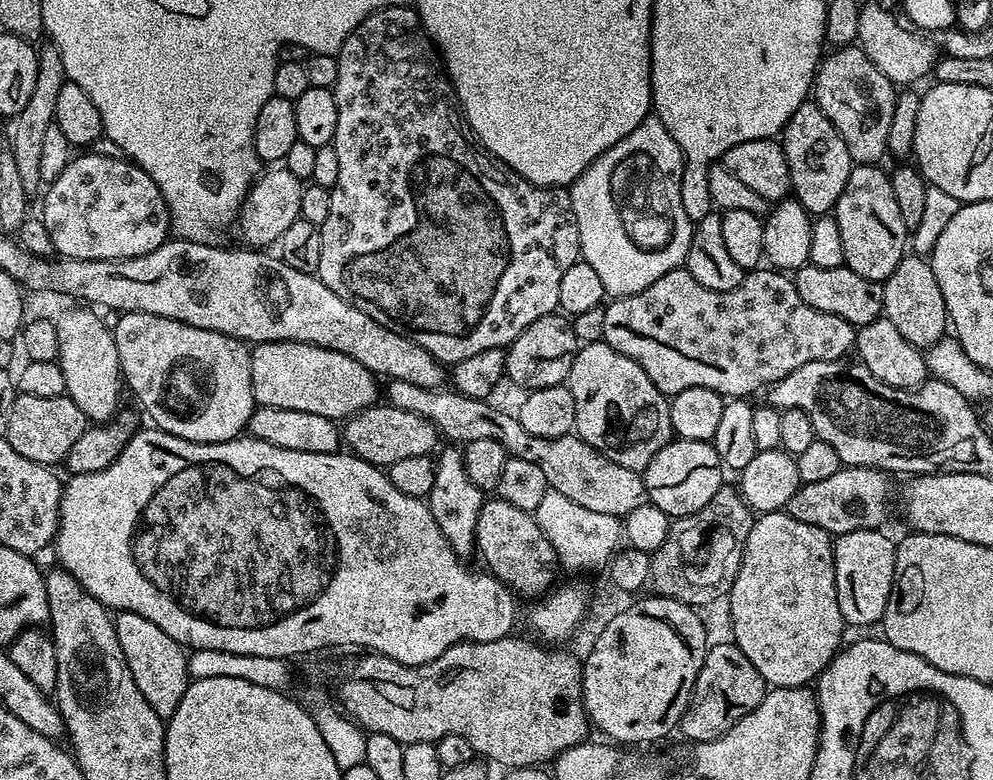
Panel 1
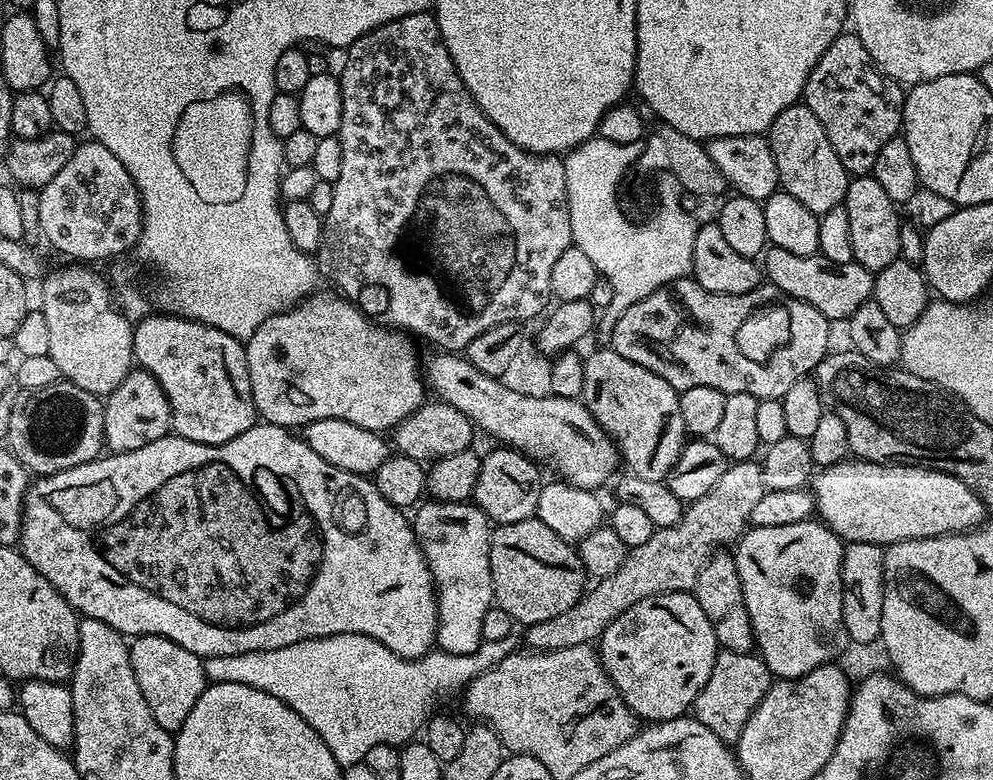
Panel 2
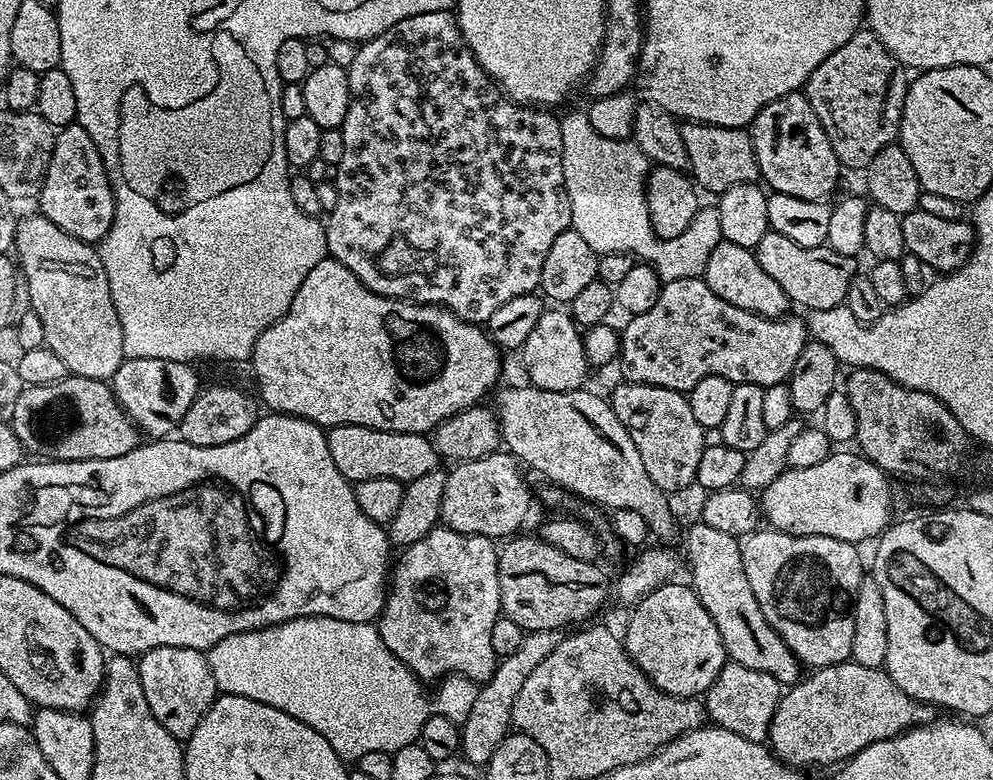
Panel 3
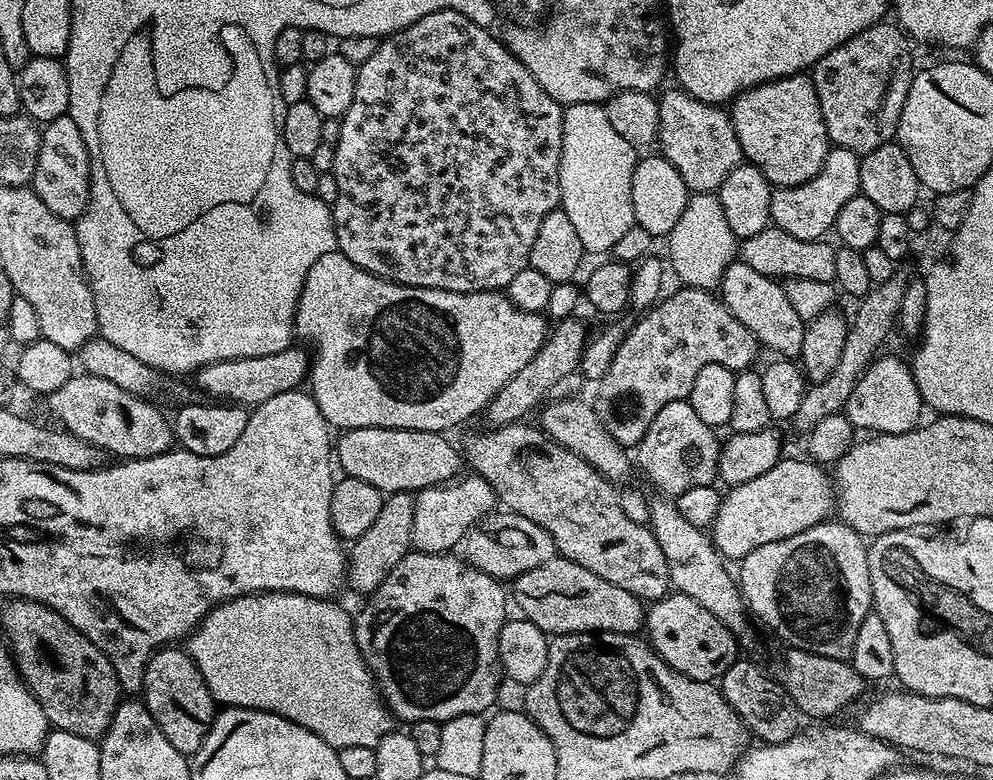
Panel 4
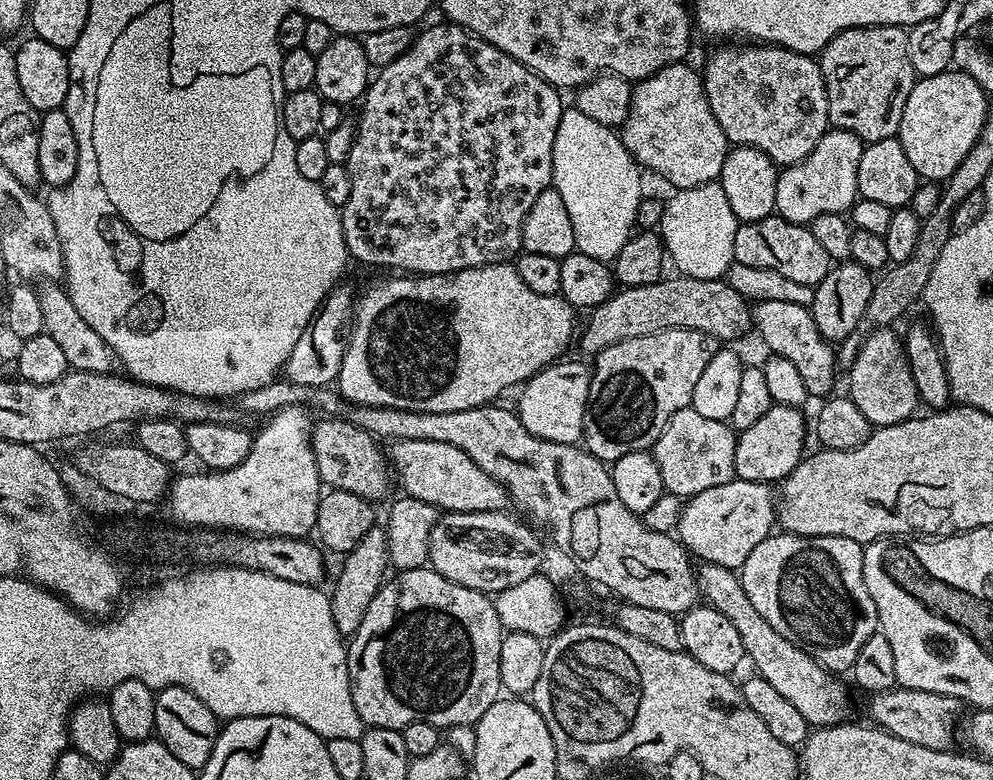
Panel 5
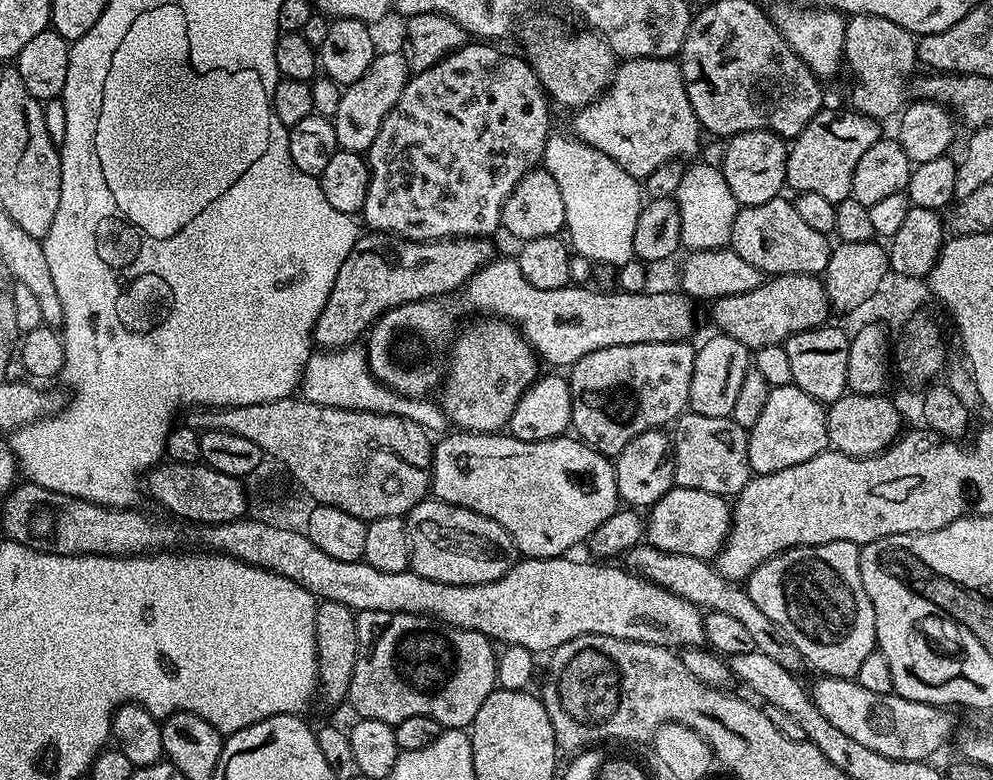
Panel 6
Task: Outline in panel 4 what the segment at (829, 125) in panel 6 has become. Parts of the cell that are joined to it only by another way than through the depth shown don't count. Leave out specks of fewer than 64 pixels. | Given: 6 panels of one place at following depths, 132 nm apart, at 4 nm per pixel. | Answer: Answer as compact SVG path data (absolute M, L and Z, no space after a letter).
M829 147L822 170L818 170L818 174L810 178L810 182L773 191L770 198L771 223L786 230L786 234L794 234L794 238L819 240L827 237L836 227L838 210L842 210L842 206L850 202L850 198L861 195L860 162L861 157L850 150Z

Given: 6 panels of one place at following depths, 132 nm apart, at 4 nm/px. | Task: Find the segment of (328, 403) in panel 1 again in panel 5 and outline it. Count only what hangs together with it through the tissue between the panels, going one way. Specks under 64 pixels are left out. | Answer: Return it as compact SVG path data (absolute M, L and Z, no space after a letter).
M515 263L507 264L487 264L486 266L478 266L477 268L467 268L466 270L458 270L457 272L447 272L446 274L438 274L437 276L421 276L419 274L396 274L393 280L380 280L377 284L372 284L364 293L359 293L358 299L354 304L354 315L352 317L352 333L348 336L348 345L346 346L346 354L342 358L342 370L338 377L338 391L345 401L352 404L361 404L362 406L382 406L383 408L397 408L398 410L410 410L411 412L449 412L450 410L470 410L477 408L483 404L493 403L503 394L507 388L515 389L517 386L523 385L525 380L529 380L536 372L541 372L549 364L561 359L565 355L564 352L568 348L568 343L573 343L574 333L578 328L578 320L576 324L577 309L565 302L563 296L557 294L555 296L547 296L546 294L534 294L534 290L530 290L530 286L526 286L526 282L522 282L522 278L518 278L518 270Z

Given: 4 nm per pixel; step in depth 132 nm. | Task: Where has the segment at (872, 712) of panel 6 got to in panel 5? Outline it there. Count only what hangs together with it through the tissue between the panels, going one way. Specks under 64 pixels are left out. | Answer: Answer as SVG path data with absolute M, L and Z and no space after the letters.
M701 563L698 568L698 579L703 599L711 607L726 614L738 629L742 637L744 655L754 667L755 675L766 678L770 686L775 686L793 706L800 711L802 718L806 718L809 726L829 728L832 724L842 724L849 719L848 692L839 675L823 668L806 650L794 646L790 638L782 638L758 609L746 598L746 590L742 590L739 575L733 569L717 564Z

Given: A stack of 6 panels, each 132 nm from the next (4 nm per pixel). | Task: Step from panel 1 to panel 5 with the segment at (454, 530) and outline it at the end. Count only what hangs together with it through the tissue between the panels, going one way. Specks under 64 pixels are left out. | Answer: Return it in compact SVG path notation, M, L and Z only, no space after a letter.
M425 566L397 571L396 577L385 579L381 584L378 594L374 594L374 602L370 602L365 616L362 618L362 626L347 641L348 649L348 673L350 674L350 694L354 702L354 710L358 710L358 718L362 718L365 726L370 728L389 728L390 730L400 730L410 726L410 722L430 722L435 728L447 730L459 730L465 726L475 726L490 710L490 706L495 700L501 699L502 685L500 683L500 655L502 654L502 642L506 635L506 630L501 626L498 618L498 610L493 597L487 592L470 590L466 586L458 586L458 582L450 582L450 578L442 578L431 568Z

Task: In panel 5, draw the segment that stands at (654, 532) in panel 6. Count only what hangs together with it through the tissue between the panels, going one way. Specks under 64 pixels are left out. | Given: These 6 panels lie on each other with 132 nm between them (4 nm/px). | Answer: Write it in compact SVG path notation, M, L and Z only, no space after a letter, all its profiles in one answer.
M737 478L689 496L680 512L675 535L697 561L739 570L746 558L750 558L754 546L773 535L778 520L778 500L772 497L770 489L768 484Z

